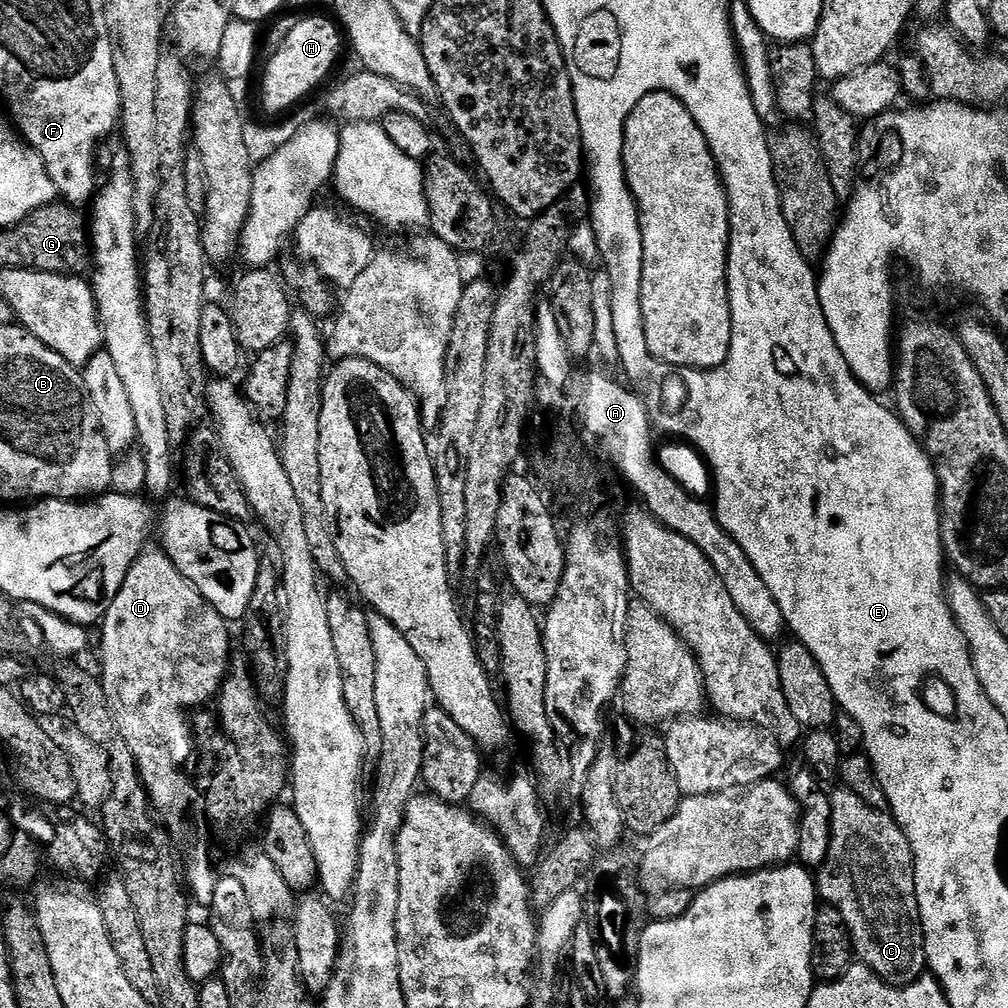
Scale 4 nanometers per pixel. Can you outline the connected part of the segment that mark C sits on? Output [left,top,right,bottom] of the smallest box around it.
[814,786,928,988]

